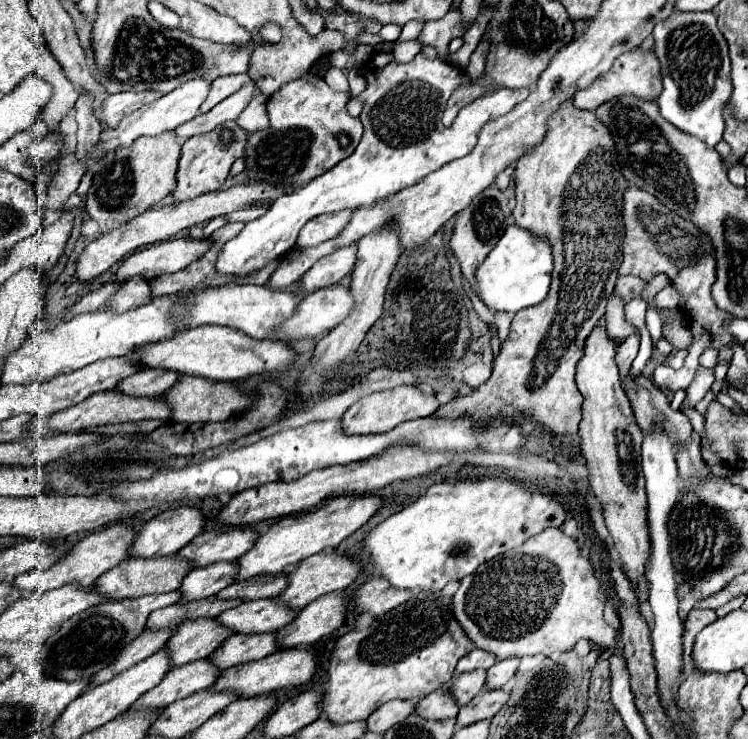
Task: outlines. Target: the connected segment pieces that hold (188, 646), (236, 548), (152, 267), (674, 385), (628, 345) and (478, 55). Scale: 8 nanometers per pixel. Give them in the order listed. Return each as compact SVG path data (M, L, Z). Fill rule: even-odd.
M200 619L200 623L180 623L174 635L164 645L170 657L170 667L182 667L184 663L206 659L224 639L228 631L216 627L216 619Z
M224 529L224 531L208 531L194 537L186 547L182 547L176 557L188 561L192 569L208 567L218 561L236 561L244 551L252 547L258 533L252 529Z
M172 239L150 245L126 257L116 271L116 279L130 279L134 275L154 279L166 273L176 273L196 261L208 249L206 241L198 239Z
M628 187L624 193L624 207L622 207L626 237L624 237L624 261L618 269L620 275L636 275L642 281L654 279L658 273L666 273L672 285L680 291L682 307L690 313L692 335L694 343L688 347L688 357L680 371L654 371L654 383L660 389L688 389L694 381L696 371L700 369L700 355L706 347L720 350L720 347L732 343L732 337L722 329L724 319L730 319L726 311L720 311L710 295L710 287L716 281L716 261L712 257L710 239L704 237L698 227L680 219L676 213L668 211L654 195L640 191L638 187ZM684 235L684 237L682 237ZM688 235L688 237L686 237Z
M637 333L630 335L630 337L618 347L615 362L618 366L620 381L622 381L622 383L624 383L626 375L628 375L628 371L630 371L632 361L634 361L637 356L639 344L640 334Z
M482 37L482 41L478 43L478 49L472 53L472 59L470 59L470 63L468 63L468 69L466 69L466 75L468 75L468 77L476 79L476 77L482 75L486 51L488 51L488 37Z

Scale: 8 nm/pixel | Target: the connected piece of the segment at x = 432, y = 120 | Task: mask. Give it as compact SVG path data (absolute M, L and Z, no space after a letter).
M378 51L360 67L360 73L366 77L368 87L358 95L364 101L364 109L360 113L364 135L356 151L324 175L312 179L308 185L280 197L262 217L246 223L246 227L218 253L218 273L236 277L254 273L270 259L290 251L300 229L310 219L340 209L370 207L376 201L418 183L442 165L468 155L476 145L480 129L488 121L508 113L530 93L530 89L498 89L494 93L486 93L460 111L454 127L444 127L442 113L448 97L456 87L466 83L466 75L456 71L452 65L440 63L438 59L424 59L422 55L400 65L394 61L390 51Z

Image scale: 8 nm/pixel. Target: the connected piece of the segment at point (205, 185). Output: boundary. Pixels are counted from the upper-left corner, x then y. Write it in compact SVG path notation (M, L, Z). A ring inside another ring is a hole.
M220 125L210 133L190 137L182 145L182 155L178 161L178 175L176 175L178 187L172 193L174 199L186 201L208 191L218 191L224 185L232 163L244 155L246 141L248 141L248 131L240 129L238 125Z

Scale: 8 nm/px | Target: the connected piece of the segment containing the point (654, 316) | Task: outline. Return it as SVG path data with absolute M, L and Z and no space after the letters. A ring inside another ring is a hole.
M648 309L648 313L646 313L646 327L650 331L652 345L656 345L658 339L662 339L662 321L660 321L660 315L656 311Z

